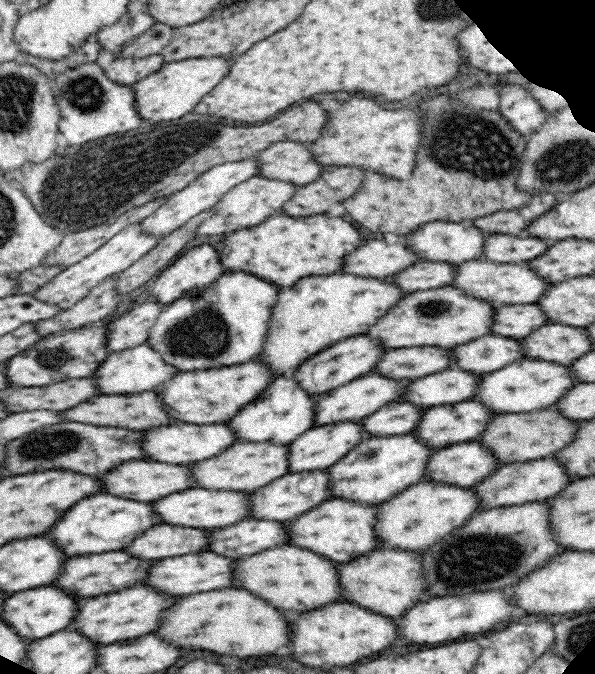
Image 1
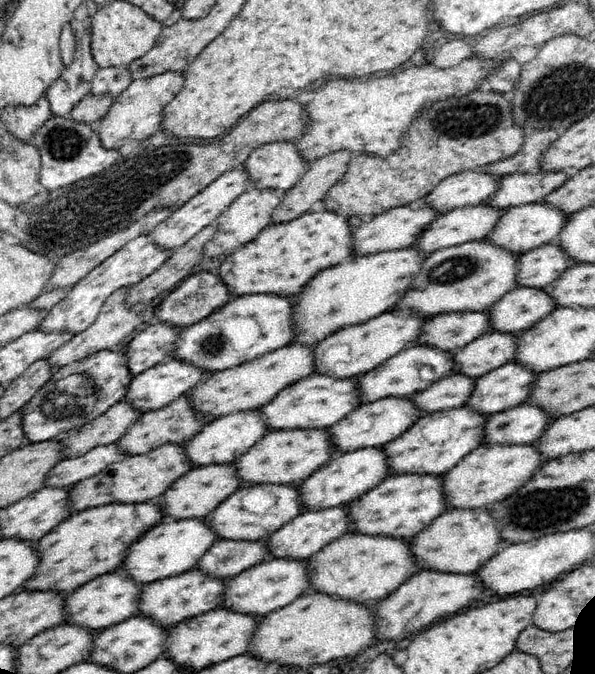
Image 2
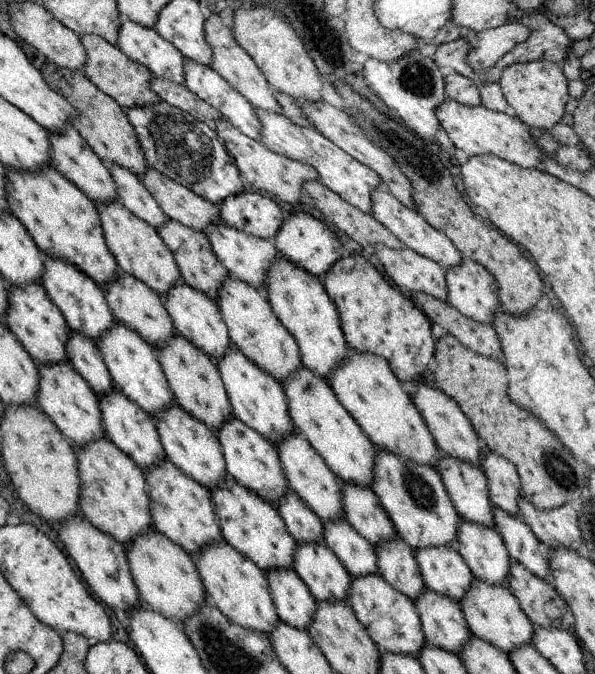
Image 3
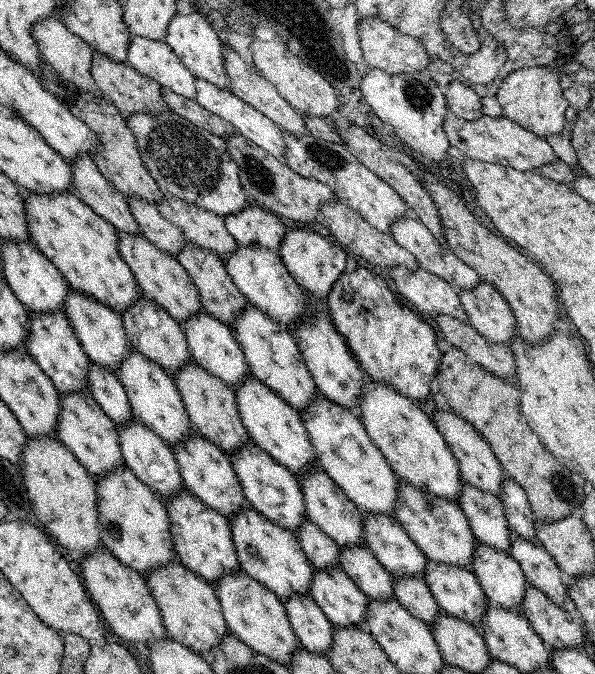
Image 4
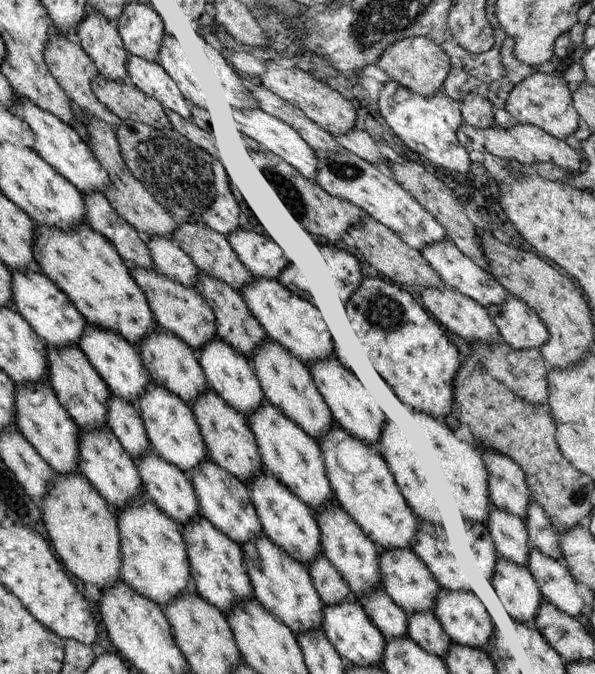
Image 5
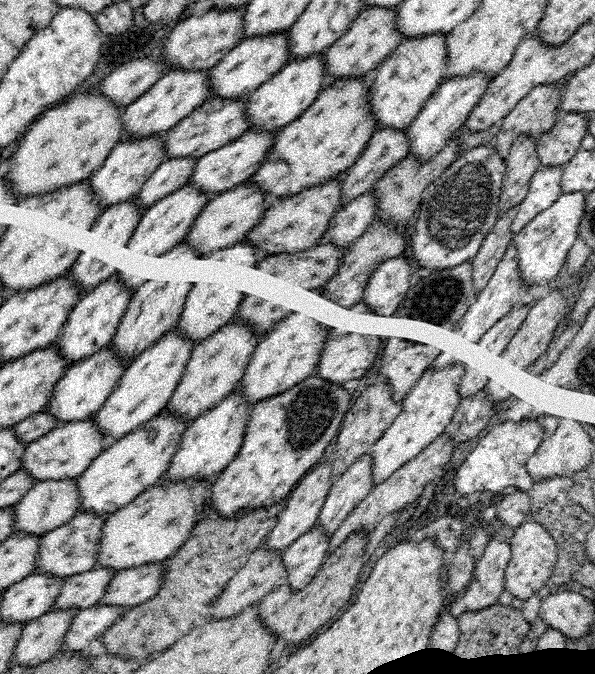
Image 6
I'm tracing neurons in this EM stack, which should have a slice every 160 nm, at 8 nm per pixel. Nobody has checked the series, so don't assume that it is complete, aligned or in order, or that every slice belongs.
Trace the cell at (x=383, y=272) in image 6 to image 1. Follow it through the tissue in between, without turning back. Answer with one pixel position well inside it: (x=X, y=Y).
(x=126, y=331)

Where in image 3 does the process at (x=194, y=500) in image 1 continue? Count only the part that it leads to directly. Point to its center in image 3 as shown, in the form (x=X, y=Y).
(x=132, y=363)

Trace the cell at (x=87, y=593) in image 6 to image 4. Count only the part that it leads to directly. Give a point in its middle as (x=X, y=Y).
(x=485, y=514)

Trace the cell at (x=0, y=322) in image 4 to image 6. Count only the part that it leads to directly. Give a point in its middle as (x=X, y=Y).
(x=238, y=75)

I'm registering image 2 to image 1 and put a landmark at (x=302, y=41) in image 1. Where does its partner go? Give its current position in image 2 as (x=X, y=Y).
(x=233, y=51)

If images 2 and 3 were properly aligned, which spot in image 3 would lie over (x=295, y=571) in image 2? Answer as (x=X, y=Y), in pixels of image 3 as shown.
(x=72, y=399)

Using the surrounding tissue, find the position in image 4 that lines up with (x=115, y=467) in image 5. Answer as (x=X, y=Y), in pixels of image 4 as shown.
(x=117, y=463)

